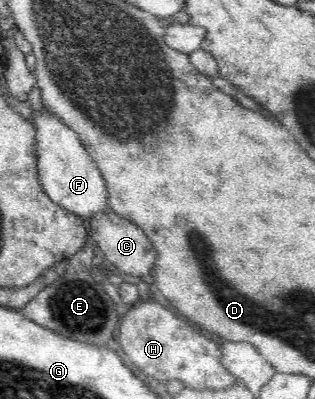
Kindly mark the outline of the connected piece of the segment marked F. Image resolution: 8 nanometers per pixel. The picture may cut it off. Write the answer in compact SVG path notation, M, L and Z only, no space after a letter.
M43 107L39 114L34 114L34 139L37 141L38 179L42 182L43 191L56 205L82 219L92 219L92 215L109 209L106 182L73 129Z

